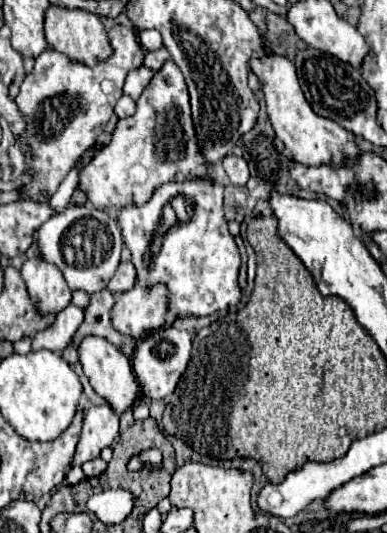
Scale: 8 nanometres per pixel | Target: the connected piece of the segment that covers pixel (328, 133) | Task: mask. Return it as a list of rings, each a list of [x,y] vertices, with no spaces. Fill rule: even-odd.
[[[265,52],[261,58],[251,58],[249,64],[251,64],[251,72],[261,82],[261,90],[263,90],[265,104],[267,104],[267,116],[273,124],[273,130],[283,140],[283,144],[291,152],[293,160],[297,160],[305,166],[317,166],[321,162],[339,166],[339,162],[343,158],[349,158],[349,156],[359,158],[363,154],[363,150],[357,146],[353,134],[349,134],[337,122],[313,112],[313,108],[305,100],[305,94],[299,86],[295,64],[289,58],[279,56],[275,52]]]

